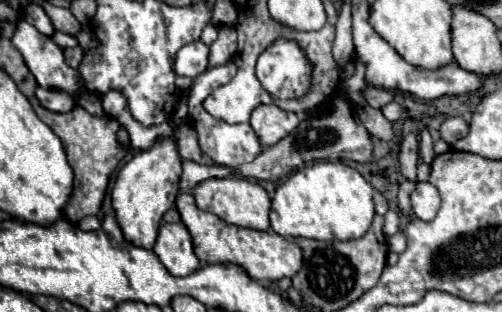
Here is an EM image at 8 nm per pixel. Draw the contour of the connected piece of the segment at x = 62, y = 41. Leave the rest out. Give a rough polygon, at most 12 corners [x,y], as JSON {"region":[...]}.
{"region":[[54,32],[54,40],[60,48],[74,48],[78,40],[70,34]]}

